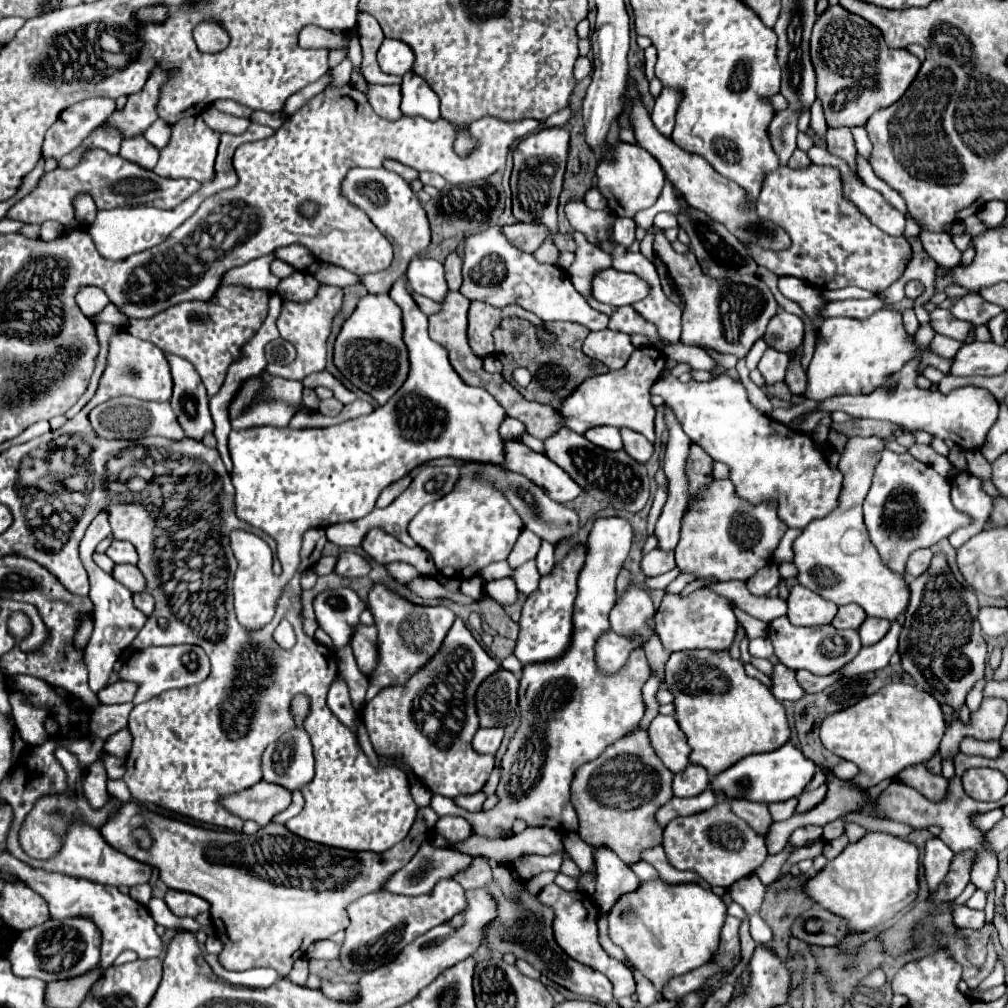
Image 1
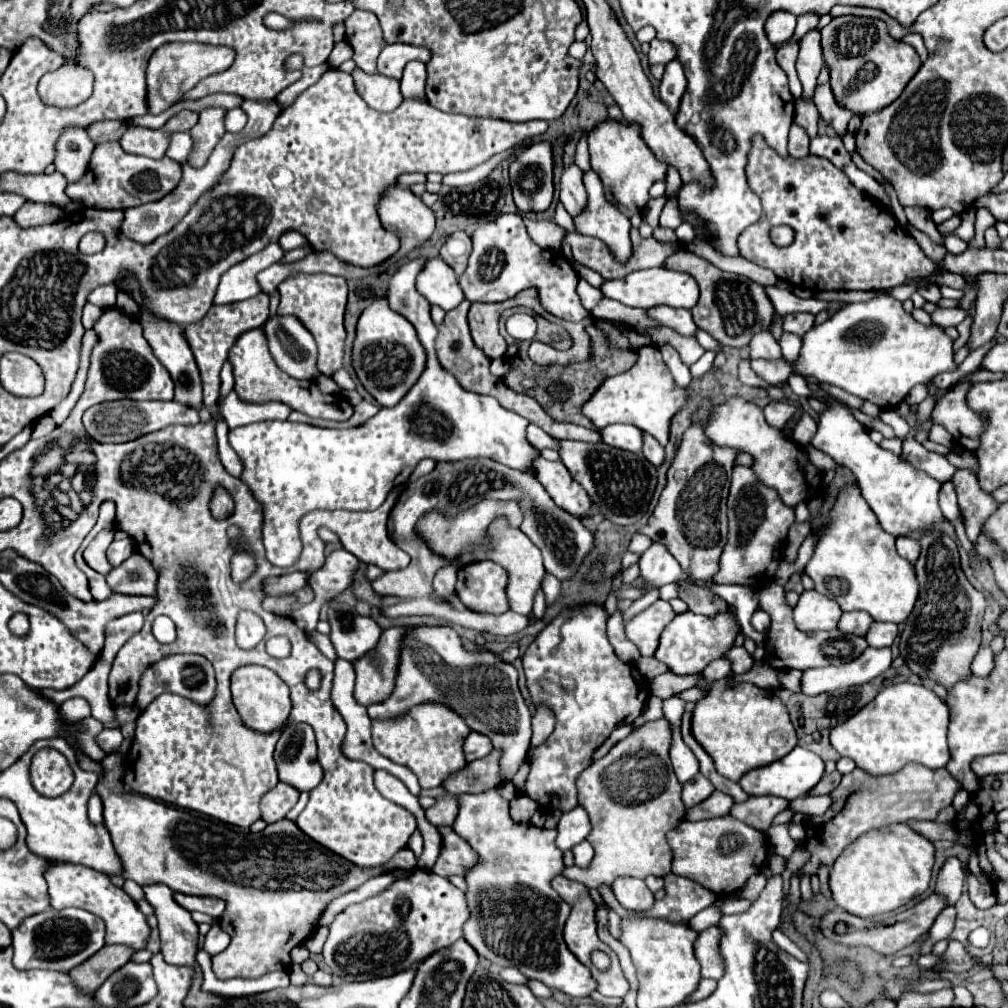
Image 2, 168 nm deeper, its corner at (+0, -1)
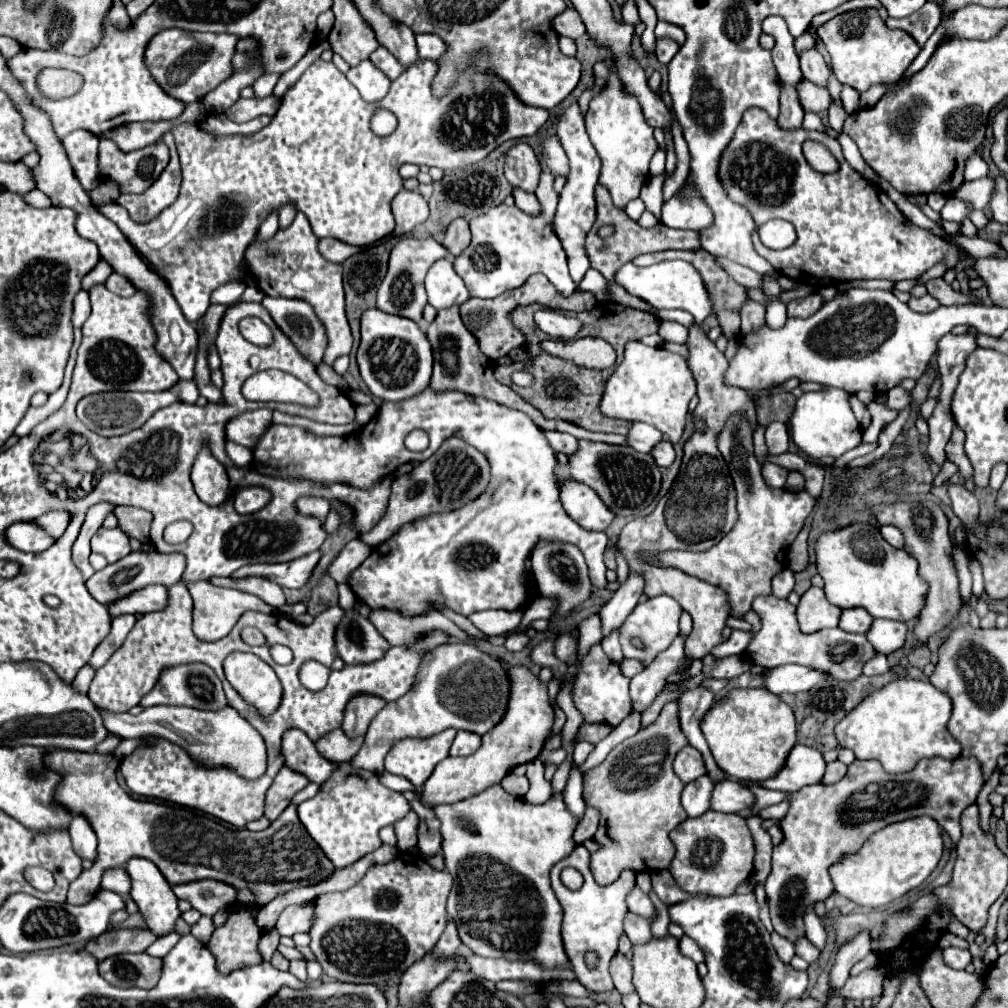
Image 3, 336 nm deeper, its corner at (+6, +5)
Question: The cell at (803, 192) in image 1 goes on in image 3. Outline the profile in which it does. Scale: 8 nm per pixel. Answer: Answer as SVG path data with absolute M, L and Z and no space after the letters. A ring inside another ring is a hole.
M748 108L742 114L730 144L722 152L718 178L728 198L740 200L740 204L748 208L756 226L772 218L790 220L794 224L798 240L786 250L766 248L756 230L752 232L752 242L754 250L780 274L800 284L830 286L856 278L886 278L898 282L924 274L942 258L948 268L958 262L958 248L904 218L882 188L874 188L870 180L846 162L836 138L806 128L784 130L762 108ZM804 140L816 140L828 146L838 158L840 170L836 174L816 172L802 154Z

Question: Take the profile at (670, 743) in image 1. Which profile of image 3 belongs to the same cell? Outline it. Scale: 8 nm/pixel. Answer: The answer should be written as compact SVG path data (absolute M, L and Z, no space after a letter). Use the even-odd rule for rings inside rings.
M692 746L680 750L676 760L674 760L674 772L684 784L698 780L700 776L706 774L706 766L704 766L702 754L696 748L692 748Z

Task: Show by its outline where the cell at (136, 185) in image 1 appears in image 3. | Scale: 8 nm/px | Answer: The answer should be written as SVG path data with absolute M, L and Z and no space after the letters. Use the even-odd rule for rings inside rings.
M100 138L100 172L118 182L122 192L144 192L168 166L168 146L160 140L134 152L122 152L112 140Z

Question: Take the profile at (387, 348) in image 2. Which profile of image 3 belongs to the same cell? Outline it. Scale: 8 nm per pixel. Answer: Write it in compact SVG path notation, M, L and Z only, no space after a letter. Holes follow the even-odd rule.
M378 308L362 314L362 340L356 354L362 380L380 400L402 402L408 400L430 384L432 374L432 348L426 334L416 322L394 314L380 312Z

